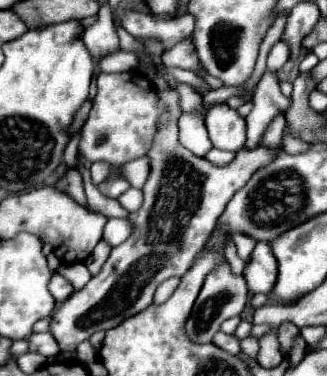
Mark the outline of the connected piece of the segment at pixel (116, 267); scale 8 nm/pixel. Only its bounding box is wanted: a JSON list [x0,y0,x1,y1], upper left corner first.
[49,90,275,350]

